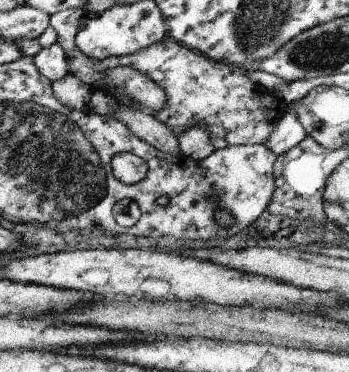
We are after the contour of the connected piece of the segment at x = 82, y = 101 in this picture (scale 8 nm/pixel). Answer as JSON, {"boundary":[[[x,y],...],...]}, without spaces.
{"boundary":[[[67,74],[63,78],[53,82],[52,86],[54,98],[58,102],[67,106],[70,110],[85,111],[89,109],[88,102],[92,98],[93,90],[76,76]]]}

